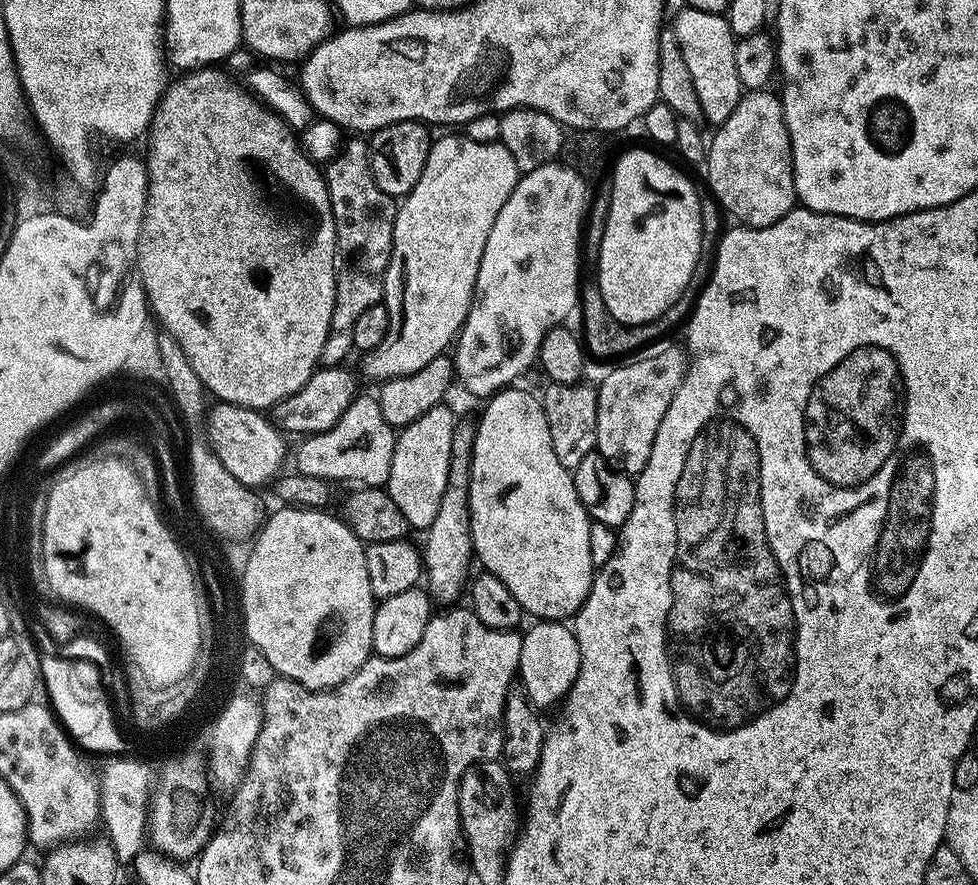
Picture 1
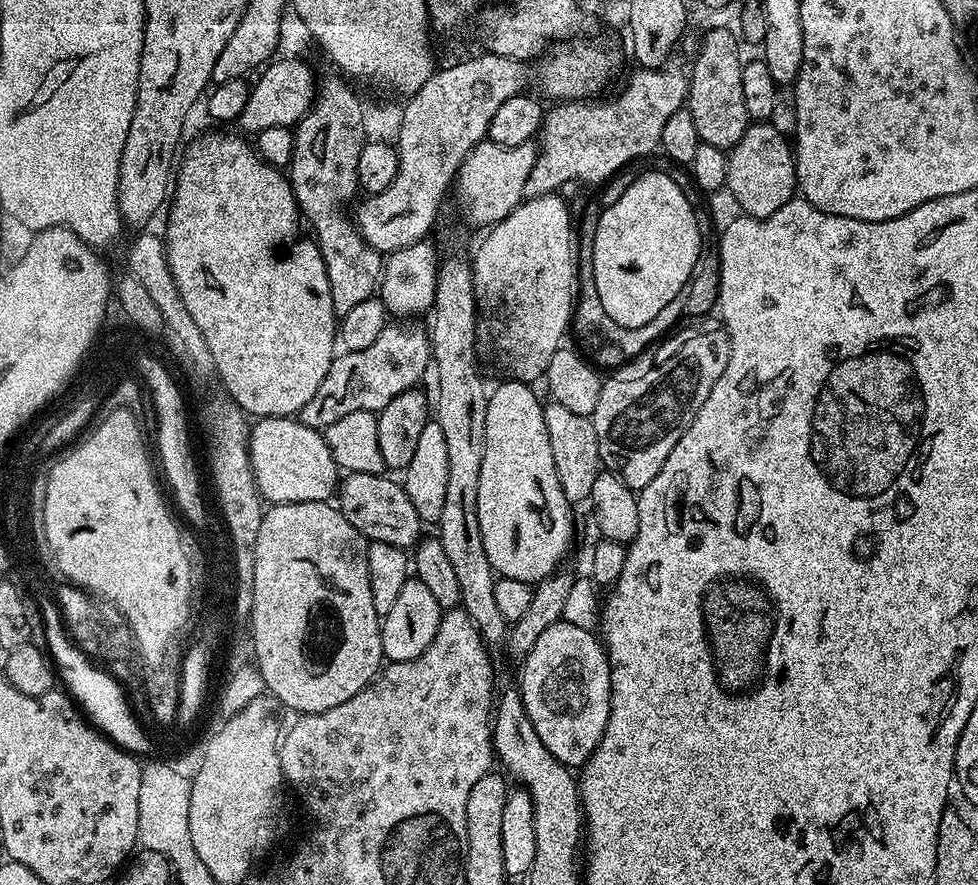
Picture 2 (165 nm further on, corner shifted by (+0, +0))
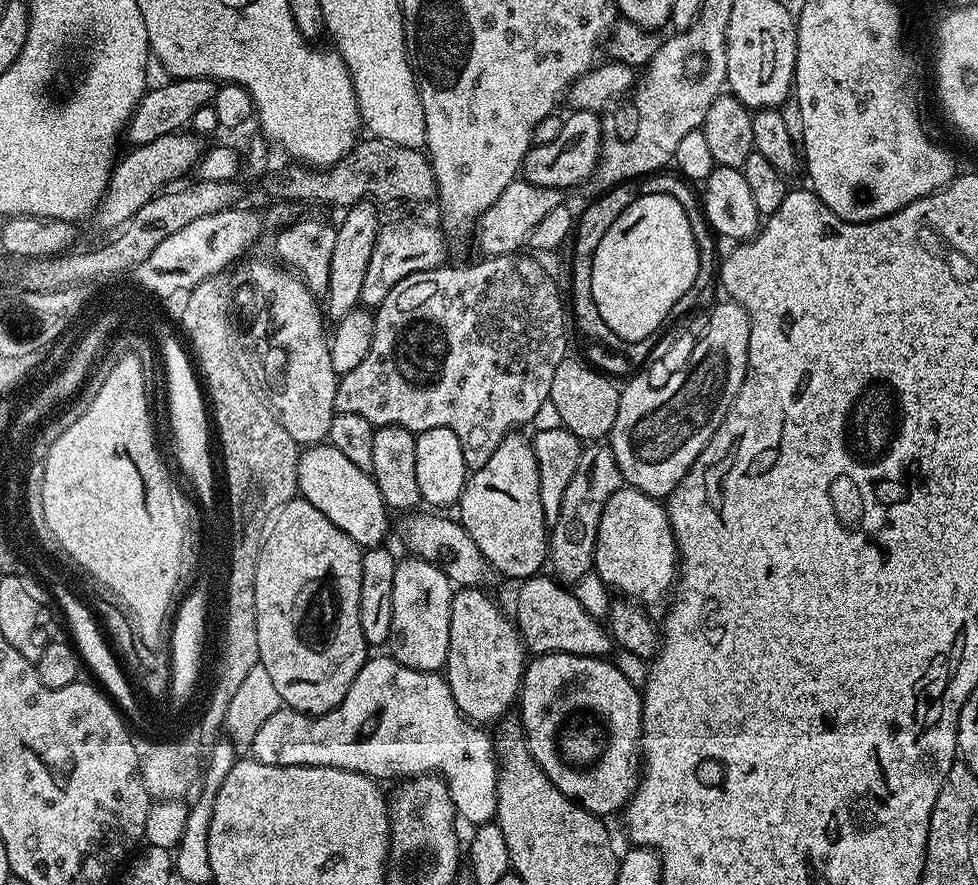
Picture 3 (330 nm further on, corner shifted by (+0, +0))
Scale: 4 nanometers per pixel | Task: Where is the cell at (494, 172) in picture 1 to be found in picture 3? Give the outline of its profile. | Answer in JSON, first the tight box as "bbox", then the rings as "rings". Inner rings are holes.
{"bbox":[522,111,601,190],"rings":[[[569,111],[563,117],[564,125],[554,142],[536,144],[529,148],[522,169],[523,179],[529,184],[569,190],[575,184],[591,177],[600,162],[600,125],[601,117],[594,112]]]}

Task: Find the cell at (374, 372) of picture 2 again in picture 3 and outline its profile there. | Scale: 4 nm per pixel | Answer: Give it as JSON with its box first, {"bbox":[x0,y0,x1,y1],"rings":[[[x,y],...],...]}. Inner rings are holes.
{"bbox":[336,254,569,470],"rings":[[[525,254],[511,256],[493,256],[480,258],[477,264],[464,264],[461,268],[441,266],[425,272],[415,272],[402,278],[386,294],[386,298],[375,309],[376,325],[374,326],[374,342],[370,342],[370,351],[366,358],[354,366],[354,370],[343,373],[336,385],[336,410],[346,414],[358,414],[366,418],[373,426],[393,424],[402,426],[414,433],[422,433],[435,428],[454,430],[458,434],[458,442],[462,442],[464,461],[469,470],[486,466],[490,462],[490,454],[498,450],[504,437],[515,433],[519,424],[531,425],[534,414],[538,414],[538,406],[549,400],[550,382],[554,382],[554,370],[569,355],[568,332],[564,329],[566,320],[566,304],[560,301],[560,288],[552,281],[552,276],[536,260]]]}

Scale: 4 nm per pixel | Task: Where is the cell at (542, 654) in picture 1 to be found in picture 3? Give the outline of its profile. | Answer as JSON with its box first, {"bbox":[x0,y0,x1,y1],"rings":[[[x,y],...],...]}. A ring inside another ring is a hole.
{"bbox":[518,652,642,818],"rings":[[[546,652],[537,655],[527,661],[524,670],[524,682],[520,685],[520,695],[518,697],[518,719],[524,725],[524,734],[528,737],[528,749],[533,758],[538,762],[540,769],[570,798],[575,804],[580,804],[588,812],[593,812],[598,817],[608,818],[611,812],[619,813],[621,809],[631,800],[633,792],[636,791],[638,783],[638,753],[640,746],[640,727],[642,726],[642,696],[634,685],[628,681],[628,676],[620,668],[615,668],[611,664],[611,659],[598,656],[579,656],[570,652]]]}

